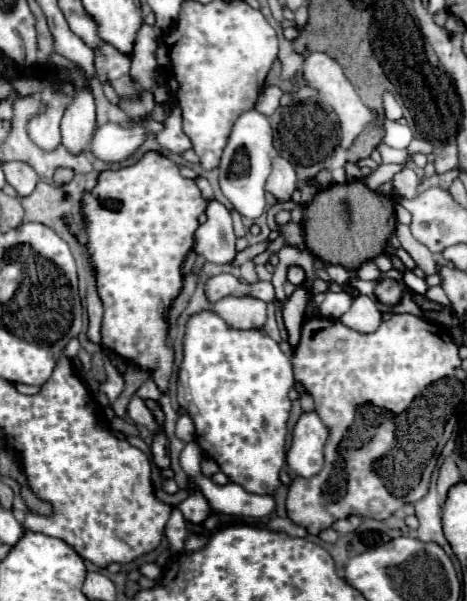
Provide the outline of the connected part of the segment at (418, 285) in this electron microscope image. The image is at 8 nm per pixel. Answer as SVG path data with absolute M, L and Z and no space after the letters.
M407 271L405 275L403 275L403 281L405 281L405 285L409 287L409 289L413 289L415 293L425 293L429 287L427 287L427 283L425 283L425 279L421 279L421 277L417 277L417 275L413 275L411 271Z

